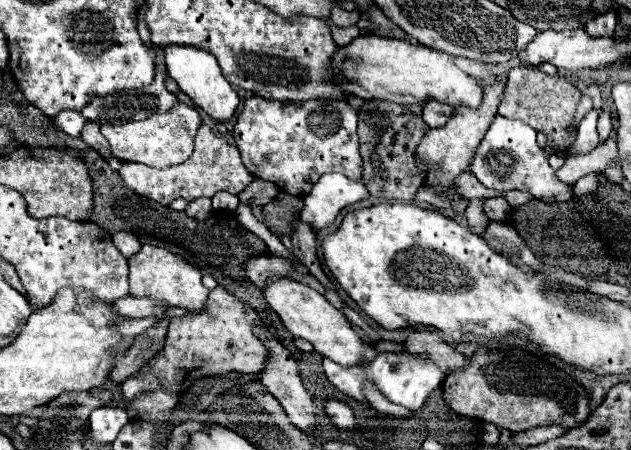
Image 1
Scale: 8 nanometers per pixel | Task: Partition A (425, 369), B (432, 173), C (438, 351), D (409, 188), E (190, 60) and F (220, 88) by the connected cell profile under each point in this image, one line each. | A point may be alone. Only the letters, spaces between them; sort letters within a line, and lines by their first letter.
A
B
C
D
E F

